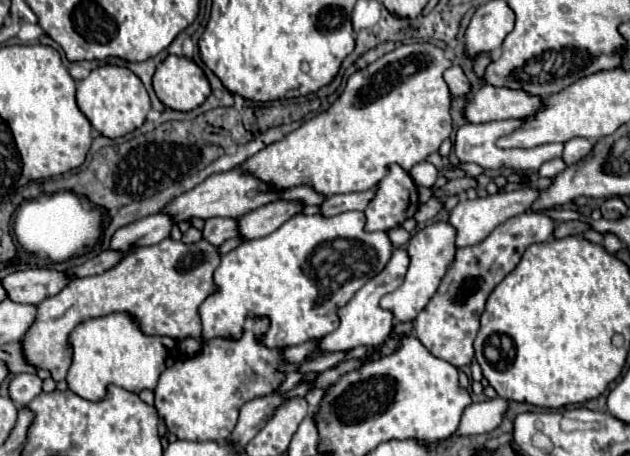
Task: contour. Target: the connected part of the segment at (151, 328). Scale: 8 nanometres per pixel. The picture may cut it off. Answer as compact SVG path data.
M163 239L161 243L135 249L121 259L119 265L101 275L73 279L61 293L37 305L37 319L21 339L27 361L39 369L49 369L53 381L65 379L71 363L71 349L67 343L69 333L87 319L105 317L115 311L129 311L135 315L141 329L149 335L201 341L203 327L199 305L217 291L213 271L219 267L219 261L219 247L209 241L201 239L193 245L185 245L181 241Z

